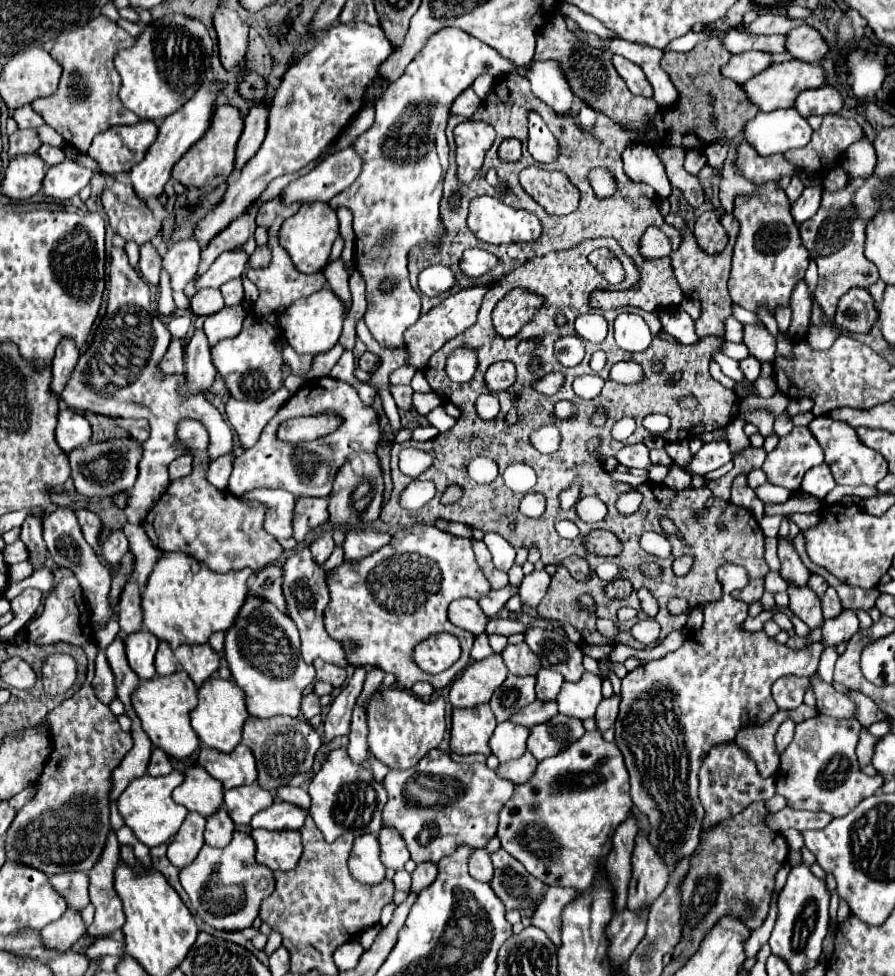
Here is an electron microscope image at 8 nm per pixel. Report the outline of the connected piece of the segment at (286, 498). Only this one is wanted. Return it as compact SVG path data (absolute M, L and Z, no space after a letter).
M251 489L239 497L241 501L261 501L265 505L265 531L275 539L291 537L295 497L285 489Z

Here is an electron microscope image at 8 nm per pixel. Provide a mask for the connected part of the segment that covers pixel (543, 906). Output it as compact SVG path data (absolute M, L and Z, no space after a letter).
M547 887L537 909L531 915L531 925L543 929L557 947L561 945L561 909L577 895L577 889Z

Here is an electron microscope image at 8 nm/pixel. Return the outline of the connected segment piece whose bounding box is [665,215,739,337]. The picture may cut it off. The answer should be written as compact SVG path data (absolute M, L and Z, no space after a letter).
M667 215L665 217L665 223L679 229L681 235L683 235L683 241L679 245L677 251L671 253L671 261L673 261L673 271L675 271L675 277L677 277L677 283L681 287L681 291L684 293L685 298L699 299L701 301L701 307L703 307L703 313L699 317L699 321L695 323L697 327L697 335L699 337L705 337L705 335L717 335L717 337L723 337L723 321L731 315L731 297L729 297L729 291L727 291L727 281L729 281L729 273L731 273L731 255L733 255L733 241L737 239L737 233L739 233L739 223L733 215L723 215L721 217L721 225L725 227L727 235L729 235L729 243L727 247L723 249L721 257L719 255L705 255L699 247L697 247L697 241L693 237L693 231L687 227L685 219L681 219L679 215Z

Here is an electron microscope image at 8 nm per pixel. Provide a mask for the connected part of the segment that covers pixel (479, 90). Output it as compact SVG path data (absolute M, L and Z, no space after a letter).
M481 75L473 83L473 91L477 93L479 99L485 99L487 93L491 91L491 87L493 87L493 77L489 77L489 75Z

